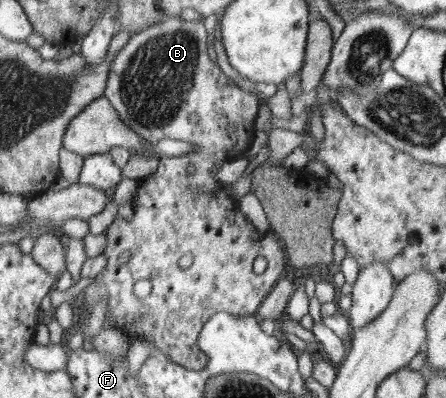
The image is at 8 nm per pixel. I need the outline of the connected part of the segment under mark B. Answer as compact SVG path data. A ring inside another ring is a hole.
M180 16L168 17L134 33L129 44L114 57L104 97L120 118L152 145L168 138L193 143L200 149L198 153L186 154L184 157L165 157L154 174L140 178L140 188L132 198L135 213L132 214L132 220L123 220L118 216L105 231L108 237L104 252L106 268L81 293L86 300L83 304L88 313L102 297L108 297L105 319L112 323L110 328L122 330L130 342L136 339L153 342L156 349L170 361L198 371L204 367L206 360L198 349L196 338L208 318L222 311L239 317L256 315L263 303L262 298L266 298L270 288L276 284L286 262L284 252L270 230L269 266L262 274L252 272L252 262L260 254L256 242L264 238L264 233L260 234L248 226L248 220L240 214L234 202L228 200L224 184L216 180L216 172L225 162L241 158L242 152L248 150L254 138L250 134L258 102L253 91L240 88L210 60L207 36L204 22L186 21ZM190 166L195 166L192 174ZM138 280L150 280L152 284L150 294L144 298L134 294Z

